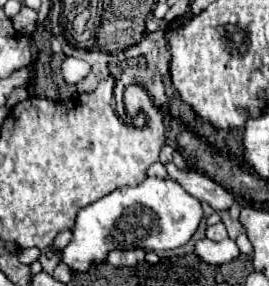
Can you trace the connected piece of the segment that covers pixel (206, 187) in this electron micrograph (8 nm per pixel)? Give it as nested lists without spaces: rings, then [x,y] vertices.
[[[167,164],[165,168],[171,180],[179,182],[191,196],[195,196],[201,202],[207,202],[213,210],[229,210],[235,204],[235,198],[205,174],[199,174],[195,170],[181,172],[175,164]]]

